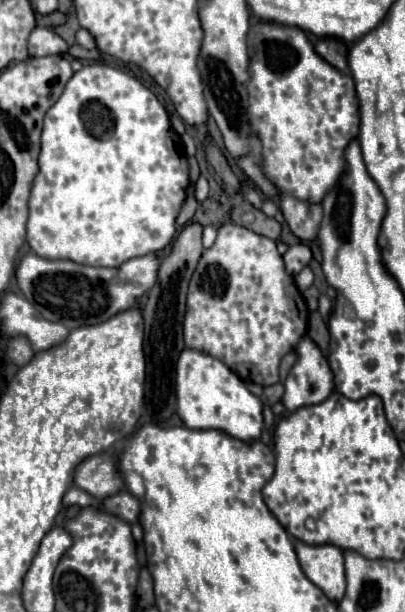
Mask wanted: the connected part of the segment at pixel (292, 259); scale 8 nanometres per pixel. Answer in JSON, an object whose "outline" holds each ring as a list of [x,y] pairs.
{"outline":[[[297,244],[291,246],[285,254],[283,254],[283,262],[285,262],[285,270],[289,276],[297,276],[307,262],[311,260],[311,248],[307,244]]]}

